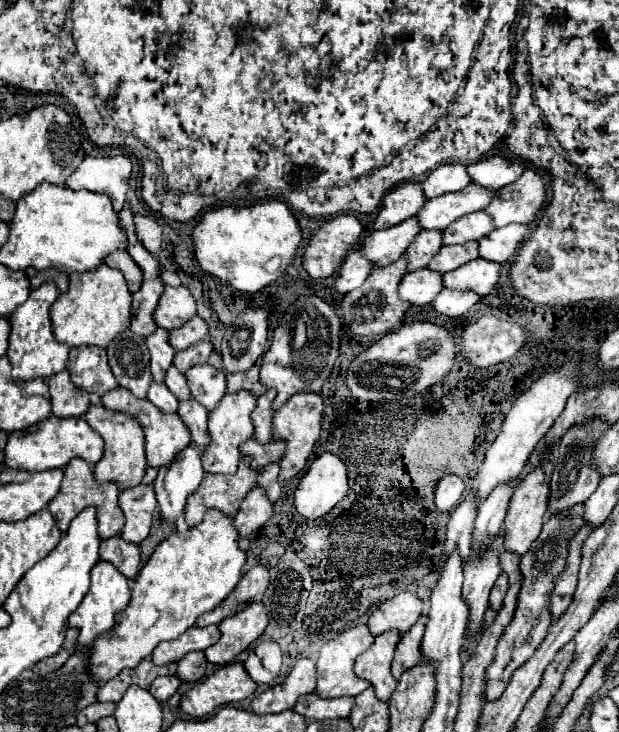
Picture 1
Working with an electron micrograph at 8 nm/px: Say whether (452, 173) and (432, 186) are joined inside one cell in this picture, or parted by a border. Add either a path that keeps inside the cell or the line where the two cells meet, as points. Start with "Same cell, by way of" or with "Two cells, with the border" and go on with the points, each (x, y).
Same cell, by way of (445, 183)

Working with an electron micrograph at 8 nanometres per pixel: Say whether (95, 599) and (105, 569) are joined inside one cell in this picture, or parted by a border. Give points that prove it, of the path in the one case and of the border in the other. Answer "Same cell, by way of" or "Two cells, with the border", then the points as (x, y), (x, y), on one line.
Same cell, by way of (98, 595)

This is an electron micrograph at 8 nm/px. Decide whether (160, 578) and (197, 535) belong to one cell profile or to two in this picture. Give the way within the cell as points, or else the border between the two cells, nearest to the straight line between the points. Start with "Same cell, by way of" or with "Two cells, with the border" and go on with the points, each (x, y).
Same cell, by way of (176, 577)

